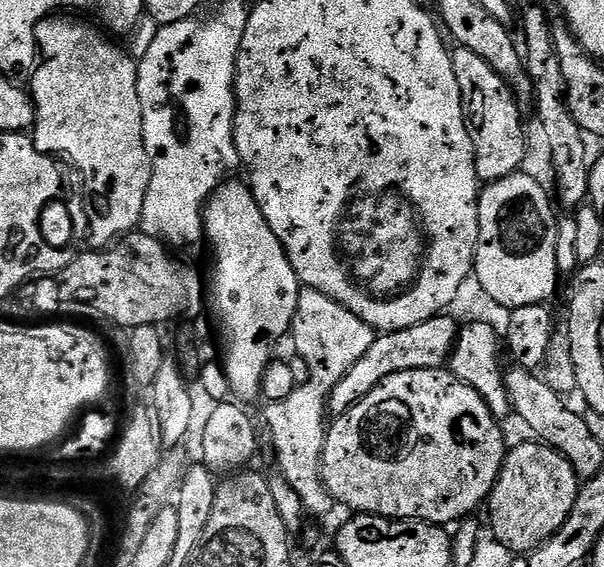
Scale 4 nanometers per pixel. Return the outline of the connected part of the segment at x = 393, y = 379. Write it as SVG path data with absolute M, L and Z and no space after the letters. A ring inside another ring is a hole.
M451 368L419 369L418 371L402 371L390 375L370 395L366 395L346 415L340 415L331 422L328 438L324 444L324 458L320 464L320 474L324 476L324 485L328 489L333 502L349 505L357 514L371 513L374 517L388 517L391 521L425 521L427 525L441 527L451 526L451 521L459 522L473 516L480 504L491 498L496 480L504 466L506 448L504 449L504 433L500 430L501 422L490 411L490 407L465 381L459 381L452 374Z

